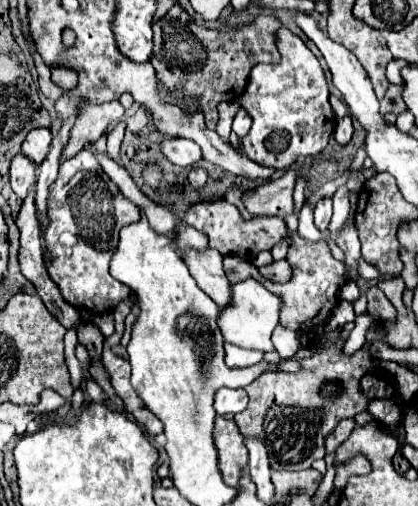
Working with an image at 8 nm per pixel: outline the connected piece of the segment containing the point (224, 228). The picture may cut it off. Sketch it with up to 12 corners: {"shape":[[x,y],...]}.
{"shape":[[225,200],[183,218],[223,256],[255,258],[287,236],[283,218],[243,220]]}

